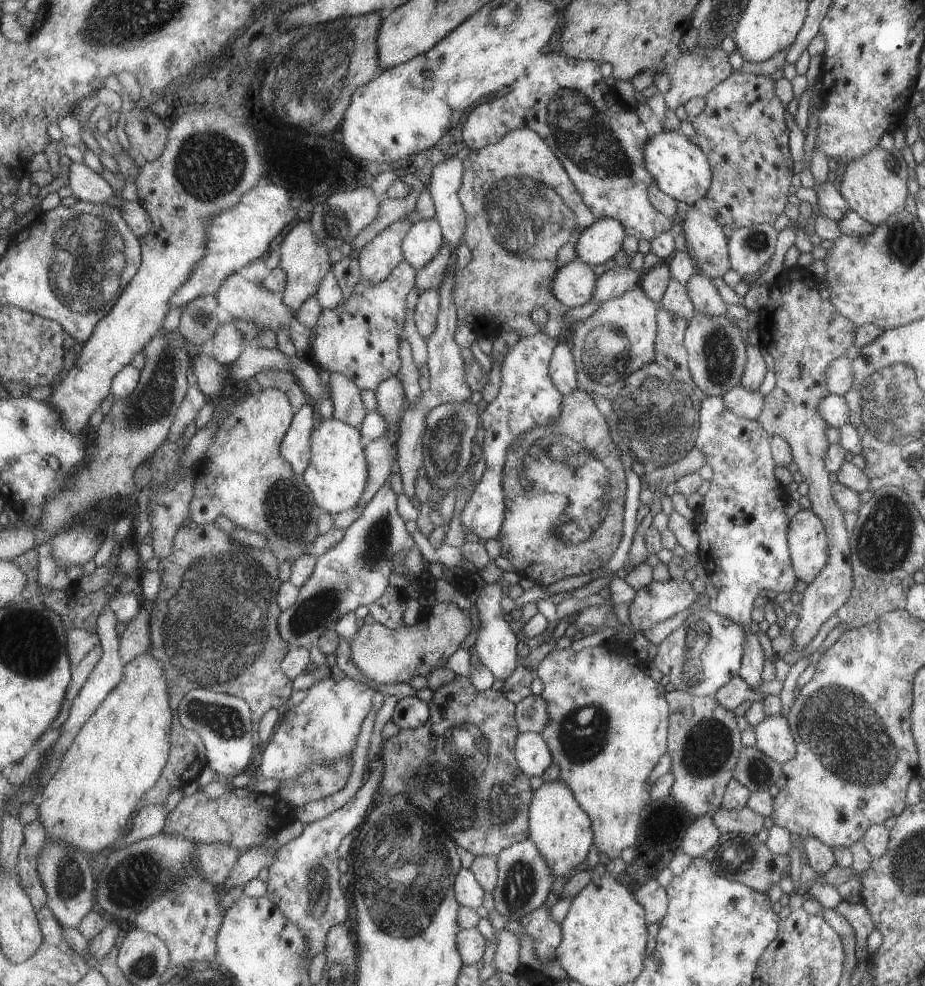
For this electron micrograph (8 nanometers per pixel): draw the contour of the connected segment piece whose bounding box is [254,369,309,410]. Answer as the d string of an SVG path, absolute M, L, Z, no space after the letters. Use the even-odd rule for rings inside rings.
M267 369L256 374L254 378L263 389L283 389L289 395L297 410L306 404L309 397L293 373Z

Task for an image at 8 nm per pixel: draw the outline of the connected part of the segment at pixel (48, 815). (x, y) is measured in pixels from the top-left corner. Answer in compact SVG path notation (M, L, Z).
M150 651L142 654L140 657L134 658L126 665L119 667L121 682L115 687L111 694L103 700L96 713L82 727L81 732L75 738L71 748L67 750L63 757L61 766L53 780L42 790L41 800L39 802L39 815L42 818L41 824L46 828L49 841L61 841L69 843L87 854L92 855L96 852L105 850L107 846L113 846L117 840L121 840L125 836L123 828L133 827L133 820L138 812L137 808L140 800L157 784L160 780L164 768L168 765L168 758L172 749L171 742L171 720L173 720L173 710L169 706L169 681L164 664Z

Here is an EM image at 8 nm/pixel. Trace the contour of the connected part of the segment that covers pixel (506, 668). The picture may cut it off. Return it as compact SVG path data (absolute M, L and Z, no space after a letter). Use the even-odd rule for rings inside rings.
M497 583L487 584L479 593L475 602L480 625L478 630L477 641L474 651L480 662L487 666L495 678L502 678L504 682L517 670L517 635L513 632L511 624L505 620L505 610L503 610L503 596L505 592Z

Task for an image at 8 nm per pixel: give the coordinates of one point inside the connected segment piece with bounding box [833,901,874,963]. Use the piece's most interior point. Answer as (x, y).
(856, 914)

